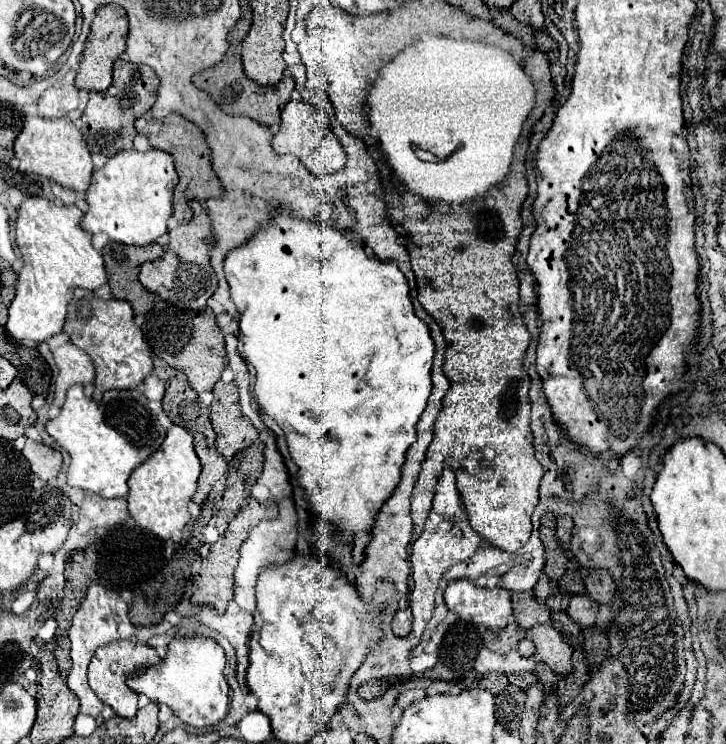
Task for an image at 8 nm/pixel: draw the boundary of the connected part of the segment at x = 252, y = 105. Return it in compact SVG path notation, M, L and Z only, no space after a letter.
M238 53L226 55L214 67L196 73L192 77L192 83L198 89L204 89L220 105L220 109L224 113L228 113L228 115L244 115L244 117L250 117L256 123L264 123L268 127L280 123L280 113L282 113L284 105L290 101L290 93L294 89L294 79L290 75L286 75L278 85L272 85L272 87L256 85L252 79L248 79L244 75L244 71L242 71L242 57Z

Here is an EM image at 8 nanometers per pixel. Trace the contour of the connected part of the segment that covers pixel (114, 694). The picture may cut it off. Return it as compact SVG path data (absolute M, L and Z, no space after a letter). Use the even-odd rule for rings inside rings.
M114 641L106 647L100 647L94 653L92 663L88 667L88 683L90 683L94 693L98 693L98 699L104 705L110 705L118 717L130 719L138 711L138 695L126 685L126 677L134 671L152 667L160 661L162 661L162 657L158 655L158 651L140 643L140 641Z

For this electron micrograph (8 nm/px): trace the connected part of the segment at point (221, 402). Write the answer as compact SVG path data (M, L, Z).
M218 381L214 385L214 401L210 405L210 421L216 431L216 447L232 459L238 451L250 447L258 439L258 429L242 415L240 387Z

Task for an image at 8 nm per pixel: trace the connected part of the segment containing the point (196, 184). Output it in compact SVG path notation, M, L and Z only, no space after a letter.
M168 115L160 123L154 119L140 117L136 121L136 129L138 129L138 133L144 133L150 139L152 147L162 149L174 157L174 165L176 165L176 171L180 177L180 181L174 189L174 219L176 221L184 223L184 221L192 219L188 201L192 201L192 199L198 199L198 201L204 199L206 201L210 197L224 195L224 187L220 185L220 179L216 179L216 173L212 171L212 161L210 161L212 153L208 149L208 143L204 141L204 135L200 133L200 129L192 121L188 121L180 115Z

